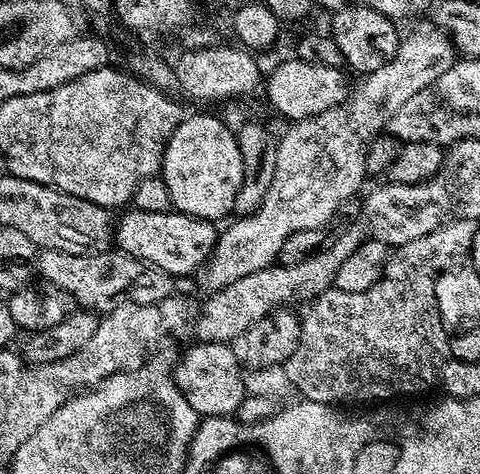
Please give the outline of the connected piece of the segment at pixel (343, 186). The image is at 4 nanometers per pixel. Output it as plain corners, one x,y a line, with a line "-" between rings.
442,29
419,30
400,41
397,52
389,64
381,64
377,72
366,75
359,87
352,89
347,98
333,108
321,112
317,116
303,118
299,122
291,122
284,132
283,139
277,142
277,168
273,172
273,184
269,184
269,192
265,192
265,200
253,214
236,217
232,226
218,231
215,247
210,258
202,267
203,282
208,291
214,292
233,284
233,280
241,280
241,276
249,276
249,272
261,272
261,268
272,265
281,252
281,244
293,236
293,232
305,232
309,228
321,228
339,211
341,204
356,197
364,189
363,178
368,177
365,166
367,146
375,135
386,127
387,122
421,88
429,88
433,80
438,80
457,61
457,51
448,35

